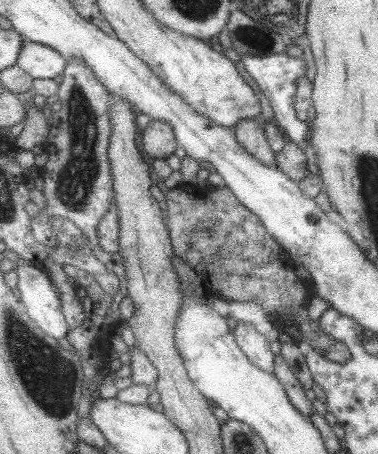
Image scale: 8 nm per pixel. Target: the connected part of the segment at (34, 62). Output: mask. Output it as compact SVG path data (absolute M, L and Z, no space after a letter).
M26 39L17 61L34 79L55 79L65 73L67 64L67 58L55 48Z

